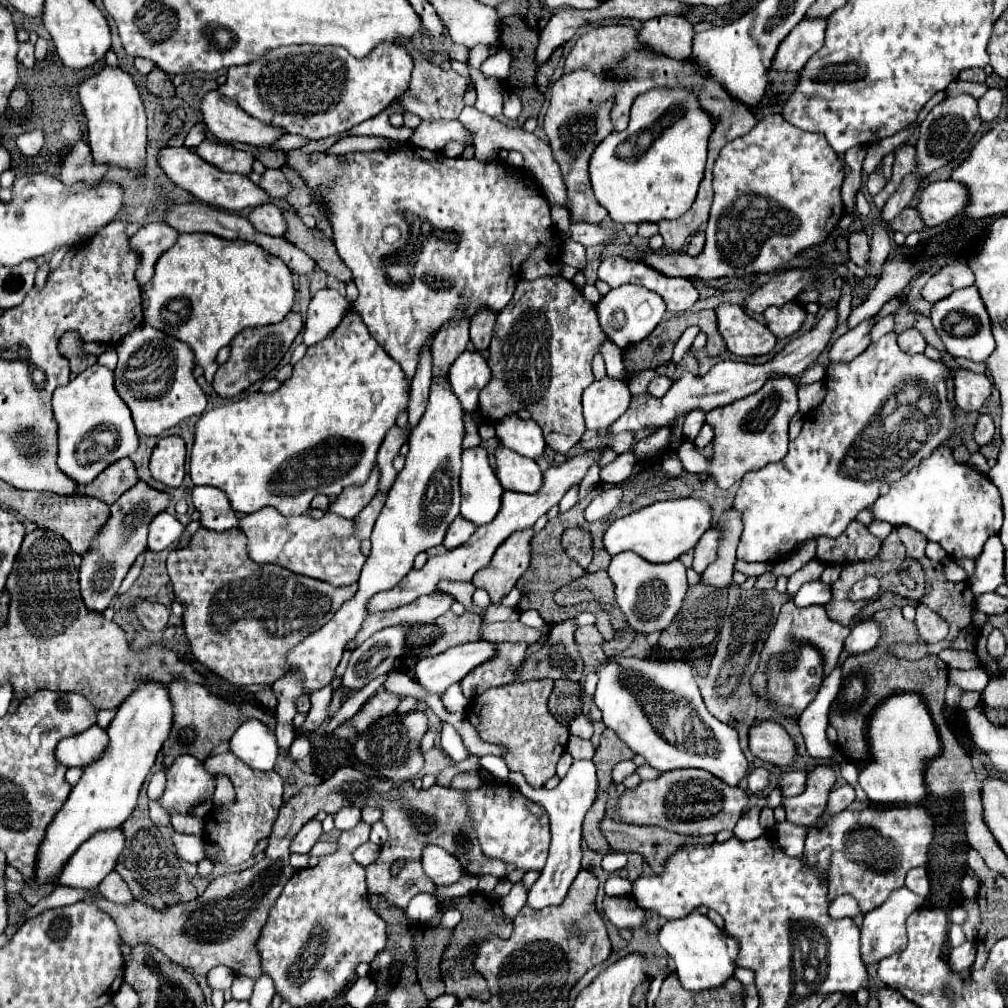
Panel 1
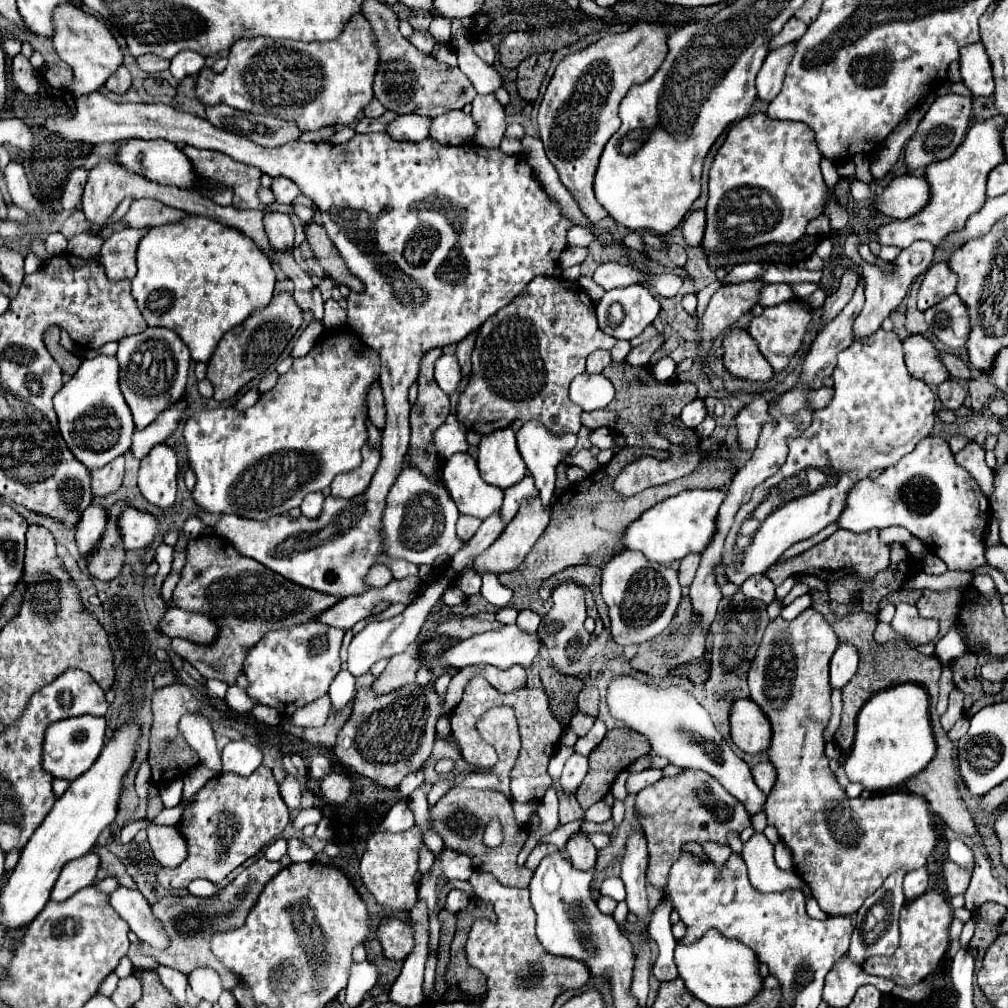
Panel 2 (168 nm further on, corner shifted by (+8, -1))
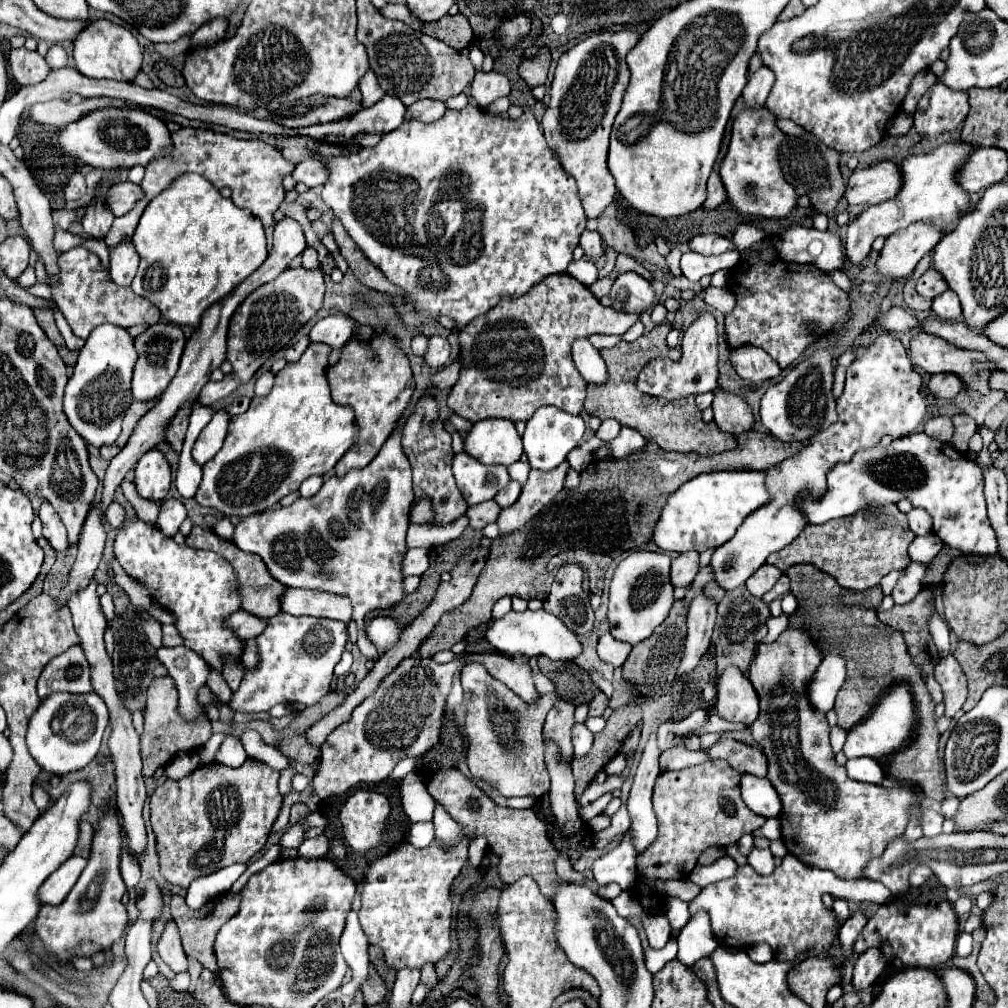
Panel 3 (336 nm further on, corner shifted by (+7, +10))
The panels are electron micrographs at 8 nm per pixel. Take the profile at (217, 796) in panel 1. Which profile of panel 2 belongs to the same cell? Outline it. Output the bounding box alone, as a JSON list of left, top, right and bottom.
[179,714,221,774]

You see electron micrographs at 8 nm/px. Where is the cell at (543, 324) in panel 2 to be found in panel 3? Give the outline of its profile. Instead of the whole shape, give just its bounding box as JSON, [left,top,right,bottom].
[448,275,640,423]

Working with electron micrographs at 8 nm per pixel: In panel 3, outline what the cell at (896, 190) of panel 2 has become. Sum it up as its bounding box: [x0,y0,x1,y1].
[844,161,902,205]

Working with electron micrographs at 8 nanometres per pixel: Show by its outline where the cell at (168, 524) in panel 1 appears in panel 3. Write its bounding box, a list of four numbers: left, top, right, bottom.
[104,503,126,529]

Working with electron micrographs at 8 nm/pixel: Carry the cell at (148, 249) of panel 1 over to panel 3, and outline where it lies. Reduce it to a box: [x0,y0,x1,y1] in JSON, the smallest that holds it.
[110,241,138,287]

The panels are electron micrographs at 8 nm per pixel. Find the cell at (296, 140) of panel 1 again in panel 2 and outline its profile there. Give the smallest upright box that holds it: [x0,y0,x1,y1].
[323,126,355,144]

